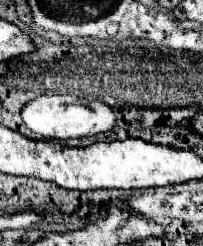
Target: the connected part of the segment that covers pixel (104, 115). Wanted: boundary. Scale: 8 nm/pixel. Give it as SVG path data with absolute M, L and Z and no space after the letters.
M43 95L37 97L35 101L29 101L21 117L25 125L39 137L43 139L53 139L53 141L63 141L71 137L85 137L85 135L97 135L103 131L111 131L117 125L115 111L101 103L101 101L89 101L81 99L77 95Z

